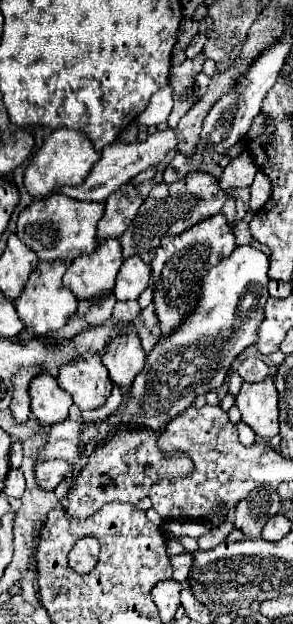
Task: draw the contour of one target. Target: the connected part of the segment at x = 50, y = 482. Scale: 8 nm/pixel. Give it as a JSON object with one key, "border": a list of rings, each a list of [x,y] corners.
{"border":[[[47,460],[37,464],[37,482],[41,482],[41,488],[53,490],[65,476],[73,470],[73,466],[67,460]]]}

